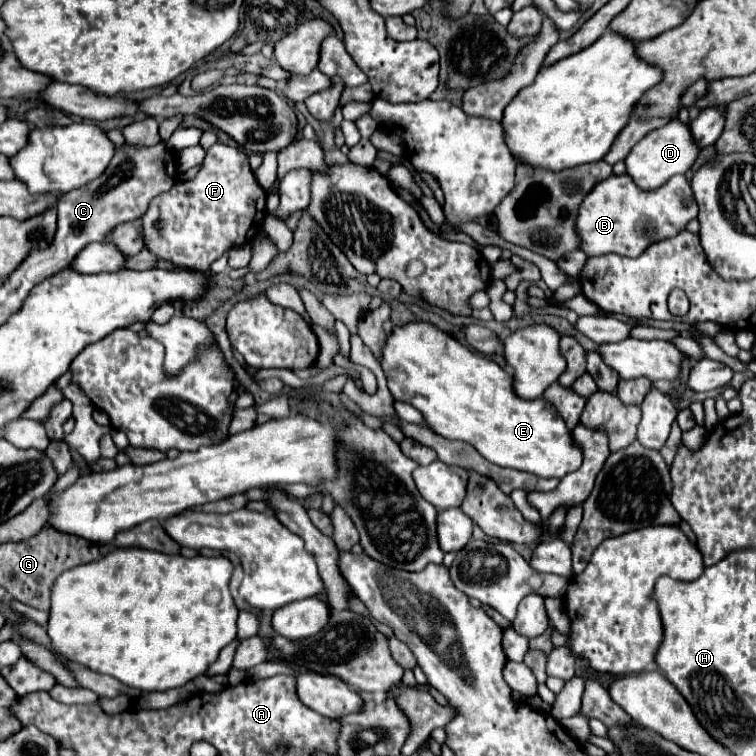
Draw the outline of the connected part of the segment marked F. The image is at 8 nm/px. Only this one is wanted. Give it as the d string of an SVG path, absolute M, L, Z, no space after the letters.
M217 143L207 149L203 167L199 169L199 173L193 179L179 181L171 191L157 195L151 201L147 213L141 217L145 249L149 249L155 257L173 263L175 267L191 267L191 269L207 271L209 265L215 259L219 259L225 251L251 243L253 237L261 231L261 221L263 221L263 217L267 217L265 197L267 197L267 193L259 187L251 167L249 167L247 155L243 151L239 151L237 147Z

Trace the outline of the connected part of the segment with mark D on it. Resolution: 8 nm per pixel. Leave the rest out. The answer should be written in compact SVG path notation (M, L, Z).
M673 119L671 123L667 123L661 129L651 131L649 135L645 135L625 157L625 165L627 165L627 175L631 179L635 179L637 187L641 187L643 191L651 191L661 187L667 179L671 179L673 175L685 175L691 165L695 163L699 155L699 147L693 143L691 139L691 131L689 125L683 125L679 119Z

